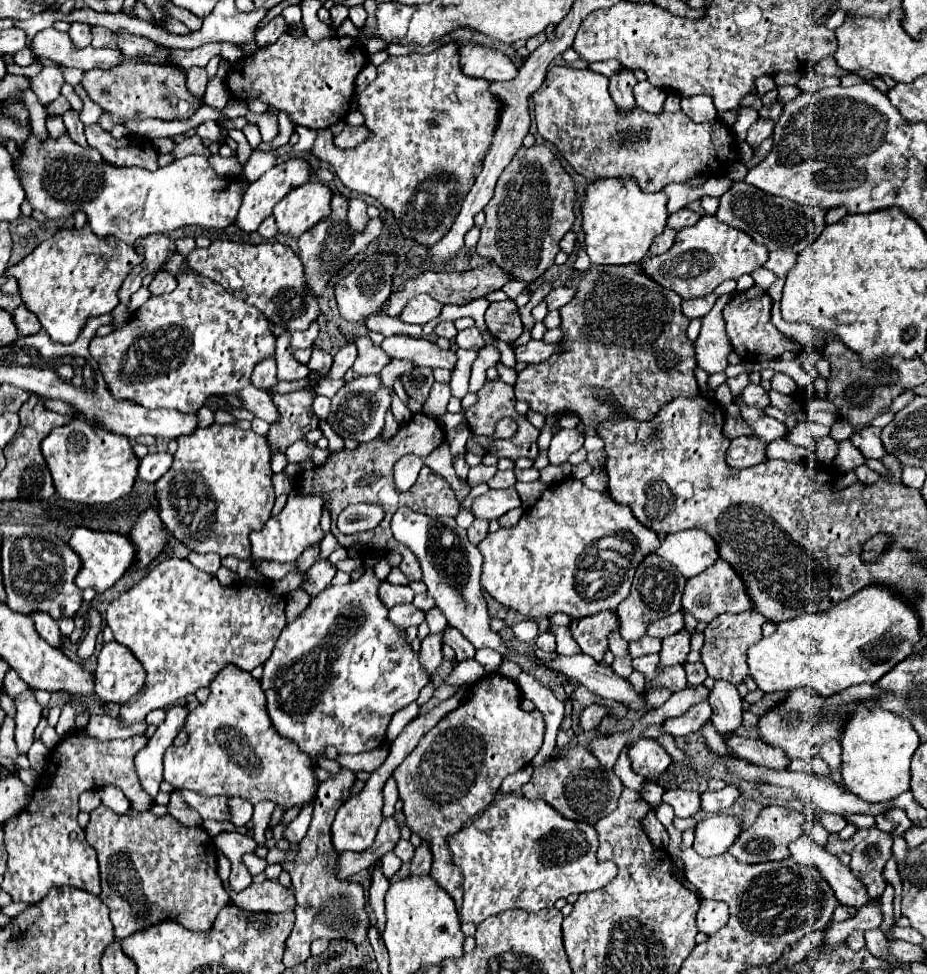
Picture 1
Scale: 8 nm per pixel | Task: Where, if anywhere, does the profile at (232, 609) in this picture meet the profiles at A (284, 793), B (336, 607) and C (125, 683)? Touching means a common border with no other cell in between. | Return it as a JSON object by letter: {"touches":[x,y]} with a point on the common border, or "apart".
{"A":{"touches":[226,666]},"B":{"touches":[275,643]},"C":{"touches":[140,665]}}

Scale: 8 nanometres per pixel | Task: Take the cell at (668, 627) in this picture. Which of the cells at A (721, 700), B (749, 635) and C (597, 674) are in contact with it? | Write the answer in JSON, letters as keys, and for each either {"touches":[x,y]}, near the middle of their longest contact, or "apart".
{"A":"apart","B":"apart","C":"apart"}

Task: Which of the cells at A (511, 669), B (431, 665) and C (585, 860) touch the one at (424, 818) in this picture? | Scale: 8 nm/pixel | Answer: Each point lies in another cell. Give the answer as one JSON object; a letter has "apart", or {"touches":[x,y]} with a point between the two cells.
{"A":{"touches":[505,677]},"B":"apart","C":{"touches":[451,852]}}

